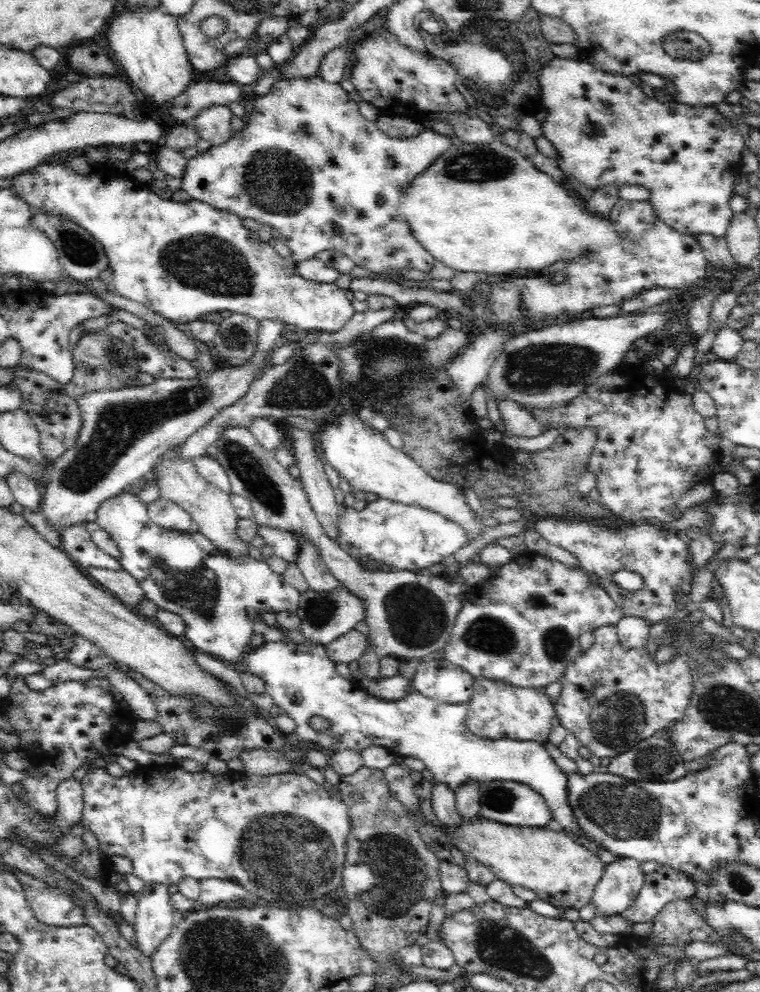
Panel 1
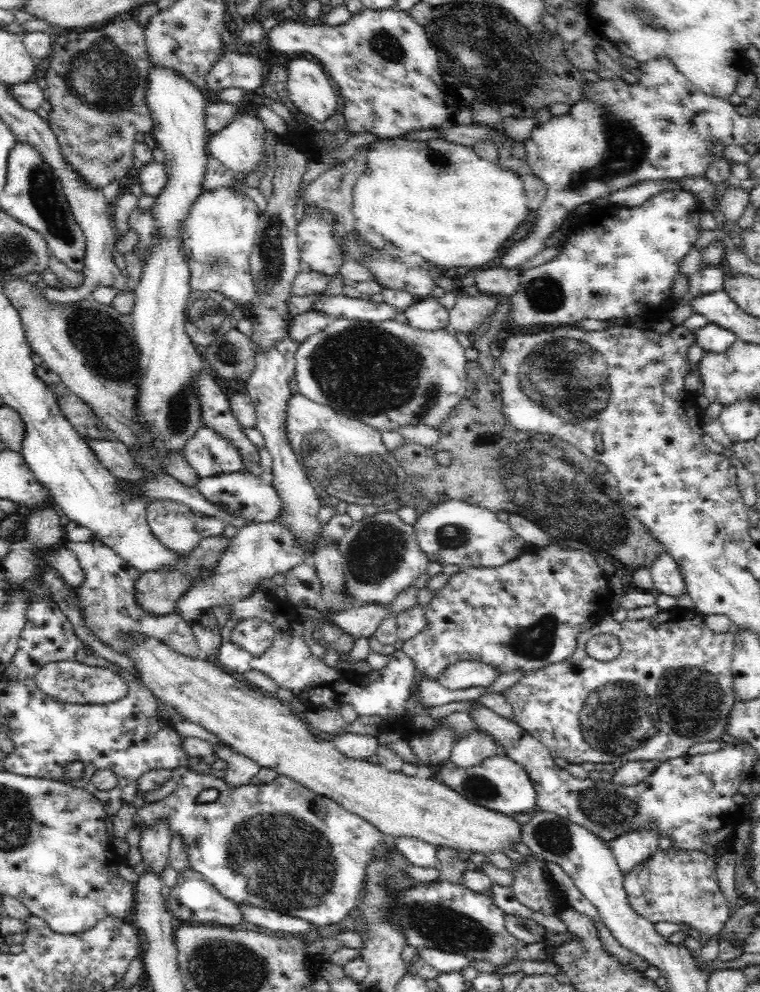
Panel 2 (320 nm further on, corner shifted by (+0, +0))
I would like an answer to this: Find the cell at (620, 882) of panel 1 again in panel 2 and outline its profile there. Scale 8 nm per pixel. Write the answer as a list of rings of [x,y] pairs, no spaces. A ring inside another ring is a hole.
[[[652,831],[629,833],[607,843],[614,855],[619,869],[624,874],[646,862],[654,853],[658,853],[659,839]]]

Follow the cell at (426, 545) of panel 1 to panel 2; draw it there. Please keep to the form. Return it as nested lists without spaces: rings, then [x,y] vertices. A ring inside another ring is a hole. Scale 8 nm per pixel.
[[[462,500],[442,501],[430,505],[429,509],[422,511],[413,524],[415,540],[420,551],[426,555],[430,563],[439,563],[441,566],[450,564],[461,568],[494,568],[519,558],[528,550],[524,540],[512,530],[507,522],[500,521],[496,513],[485,508],[471,505]]]

